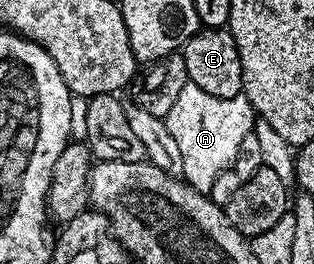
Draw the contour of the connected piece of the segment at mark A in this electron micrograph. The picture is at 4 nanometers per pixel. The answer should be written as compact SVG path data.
M189 84L181 88L181 96L177 96L177 104L169 108L165 121L181 148L184 160L182 177L195 190L208 192L217 176L234 167L241 142L256 129L257 115L246 97L209 96L209 92L201 92L201 88Z

